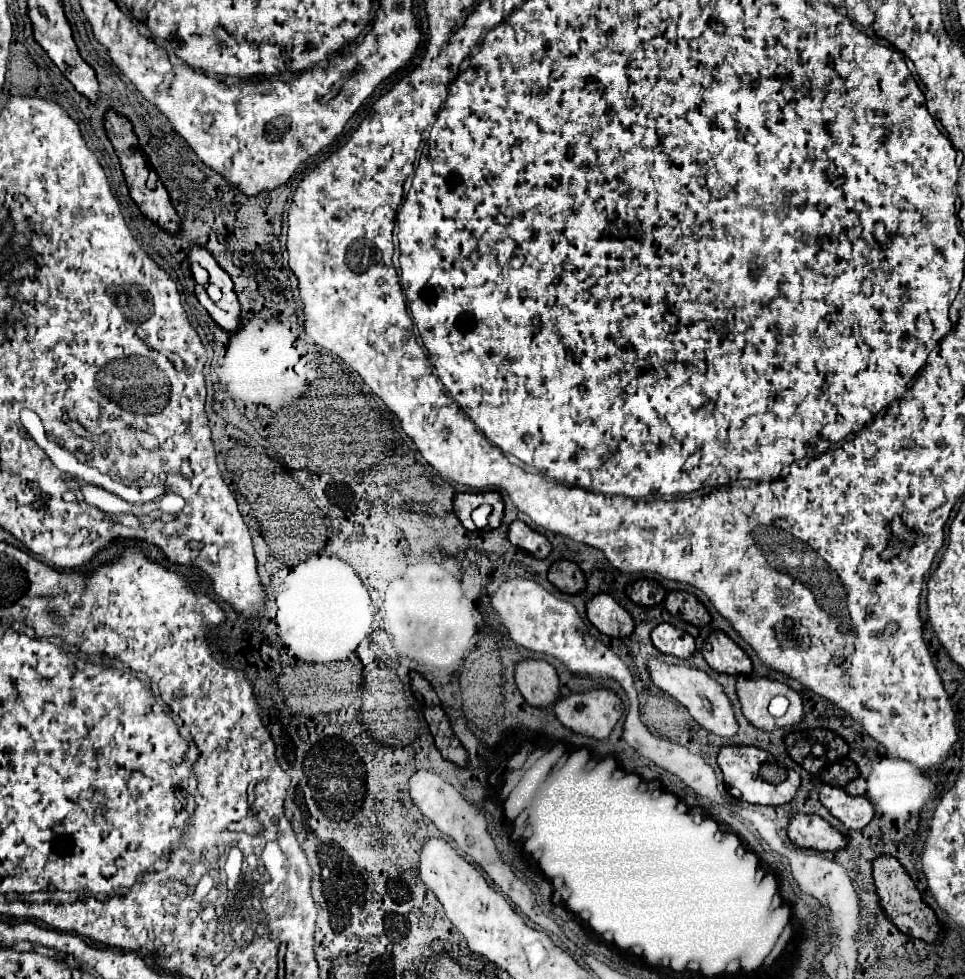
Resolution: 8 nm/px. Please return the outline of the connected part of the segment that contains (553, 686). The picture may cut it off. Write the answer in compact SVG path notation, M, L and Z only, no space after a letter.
M521 660L515 670L515 682L525 702L533 708L553 706L561 698L557 672L545 660Z

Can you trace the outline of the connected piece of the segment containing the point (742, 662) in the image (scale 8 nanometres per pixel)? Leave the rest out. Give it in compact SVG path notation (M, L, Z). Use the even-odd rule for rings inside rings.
M713 632L701 650L707 664L719 672L729 676L751 674L751 660L749 656L723 632Z

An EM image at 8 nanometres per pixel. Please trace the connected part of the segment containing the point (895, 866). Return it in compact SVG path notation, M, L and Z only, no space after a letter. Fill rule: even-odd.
M879 856L873 862L873 878L875 878L875 886L877 886L877 894L881 898L881 908L887 912L889 920L905 934L925 940L929 944L941 940L941 924L935 918L935 912L921 900L919 890L915 888L913 880L909 878L909 874L903 870L903 866L893 858L893 856Z

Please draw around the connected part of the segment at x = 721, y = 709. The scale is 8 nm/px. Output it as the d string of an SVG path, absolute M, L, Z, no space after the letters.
M649 658L647 664L649 664L649 672L651 672L653 682L657 682L659 688L665 690L669 696L679 700L689 710L689 714L695 718L695 722L701 728L705 728L711 734L723 736L723 738L731 738L731 736L737 734L739 726L737 726L735 714L733 714L733 706L731 706L727 694L703 670L687 668L687 666L681 666L681 668L679 666L671 666L671 664L665 664L665 662L657 660L657 658Z

